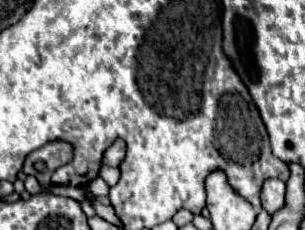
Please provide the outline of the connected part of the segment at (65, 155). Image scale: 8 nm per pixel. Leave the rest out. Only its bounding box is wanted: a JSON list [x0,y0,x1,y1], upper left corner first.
[22,141,72,185]

